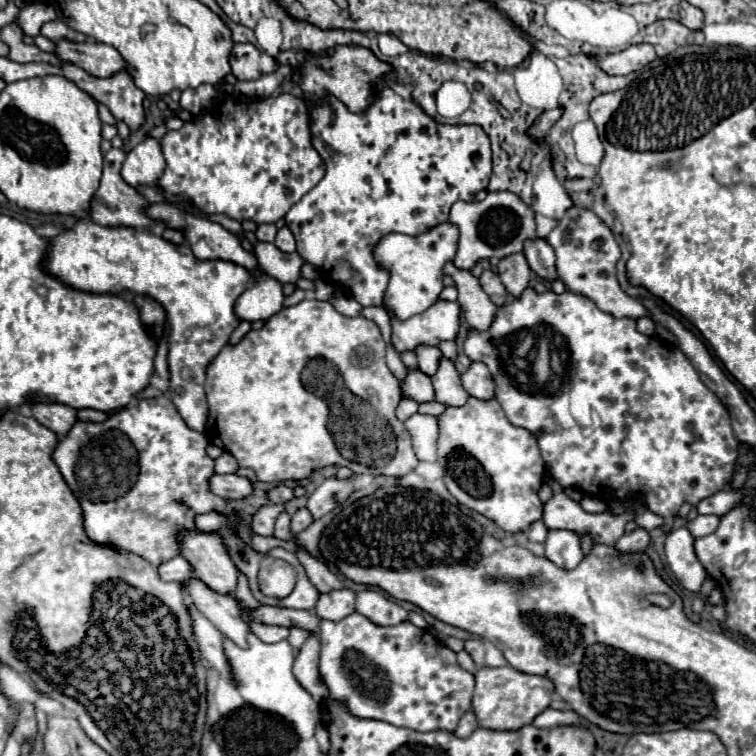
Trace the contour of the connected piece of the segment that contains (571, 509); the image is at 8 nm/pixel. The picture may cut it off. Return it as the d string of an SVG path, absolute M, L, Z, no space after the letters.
M552 481L550 487L552 487L554 493L552 493L552 497L544 503L544 515L542 515L544 525L546 525L548 529L570 529L570 531L576 531L578 535L590 533L590 535L594 537L594 543L614 545L616 541L624 535L624 525L633 520L636 516L634 513L634 511L636 511L635 509L642 506L633 505L630 511L624 513L612 513L610 509L606 509L604 513L586 513L586 511L580 507L580 503L576 503L574 499L570 499L570 497L564 493L564 489L562 489L556 481Z

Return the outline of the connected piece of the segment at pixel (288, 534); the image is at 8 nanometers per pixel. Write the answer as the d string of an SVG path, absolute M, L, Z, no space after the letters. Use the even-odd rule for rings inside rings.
M282 513L276 521L276 529L274 529L274 535L282 541L292 541L294 533L290 531L290 515L288 513Z

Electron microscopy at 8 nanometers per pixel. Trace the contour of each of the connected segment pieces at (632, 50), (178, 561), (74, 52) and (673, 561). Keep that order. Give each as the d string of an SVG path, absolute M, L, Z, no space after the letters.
M640 43L640 45L630 45L624 51L604 55L602 59L598 59L598 65L608 75L628 75L632 71L642 69L646 63L654 59L656 59L654 47L648 43Z
M174 557L172 561L158 565L156 571L162 581L186 581L192 577L192 567L184 557Z
M56 41L58 51L56 55L64 61L74 63L76 67L84 69L92 77L112 77L120 71L124 71L128 65L124 65L124 57L116 49L104 43L96 41L84 41L84 43L72 43L72 41Z
M686 527L674 529L666 539L666 559L678 581L688 591L700 591L706 579L706 569L700 565L694 553L694 537Z

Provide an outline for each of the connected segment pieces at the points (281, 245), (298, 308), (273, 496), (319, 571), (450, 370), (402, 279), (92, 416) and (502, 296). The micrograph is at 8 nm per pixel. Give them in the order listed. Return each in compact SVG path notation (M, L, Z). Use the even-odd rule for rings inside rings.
M286 225L278 229L274 245L276 245L278 249L282 249L284 253L292 253L292 251L296 249L296 243L294 243L294 237L292 237L292 231L290 231Z
M304 299L294 307L284 307L264 327L248 331L240 343L224 345L206 367L206 399L210 411L204 435L212 445L234 455L240 467L254 469L258 481L300 481L328 465L344 465L354 473L402 477L418 465L410 433L394 415L402 395L386 365L386 343L378 325L362 315L346 317L326 301ZM314 391L340 391L342 397L330 399L328 405L326 399L312 395Z
M278 485L278 487L274 487L274 489L268 491L268 501L270 501L270 503L286 503L286 501L290 501L292 497L294 497L294 493L292 493L292 489L286 487L286 485Z
M296 549L296 557L302 563L302 567L306 569L306 575L310 579L310 583L320 591L320 593L330 593L334 589L342 589L344 583L338 579L338 575L334 575L326 563L322 563L320 559L312 557L306 549Z
M442 357L436 377L432 377L432 385L436 391L436 401L444 403L444 405L464 405L468 399L468 393L464 391L462 383L460 383L460 375L456 371L454 361Z
M442 223L436 225L432 229L428 229L426 233L420 233L416 237L412 235L404 235L404 233L388 233L386 237L382 237L372 255L374 261L388 269L390 279L388 279L388 287L384 291L384 301L382 307L398 321L406 321L412 315L424 313L424 309L432 307L438 301L438 295L444 289L442 277L444 277L444 263L452 261L456 255L456 239L458 239L458 231L454 225L450 223Z
M80 409L78 411L78 421L104 421L108 415L96 409Z
M484 269L482 277L480 277L480 283L482 283L484 291L488 293L488 297L496 305L504 305L506 303L506 295L508 293L506 293L506 289L504 289L504 285L502 285L502 281L500 281L500 277L496 273L492 273L490 269Z

